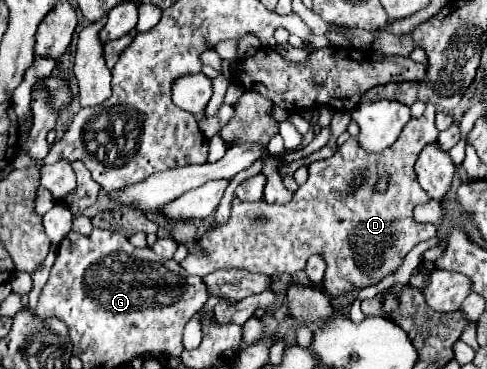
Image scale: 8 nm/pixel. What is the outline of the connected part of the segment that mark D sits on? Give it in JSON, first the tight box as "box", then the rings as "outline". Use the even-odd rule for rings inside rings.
{"box":[179,103,435,297],"outline":[[[427,103],[425,113],[411,119],[395,145],[381,153],[367,153],[355,137],[349,137],[333,157],[309,165],[307,183],[295,191],[287,205],[269,205],[265,201],[247,203],[235,197],[227,223],[207,231],[197,241],[203,255],[197,257],[189,253],[179,265],[199,277],[218,269],[242,269],[277,277],[284,273],[295,275],[305,268],[311,255],[321,253],[327,261],[323,287],[329,297],[379,283],[403,263],[405,255],[417,243],[431,239],[435,233],[433,223],[417,223],[413,219],[415,205],[429,203],[429,197],[419,189],[417,177],[411,177],[417,155],[435,137],[433,103]],[[363,165],[367,165],[367,181],[357,191],[351,191],[347,181],[351,181]],[[381,173],[389,175],[385,193],[375,191]]]}

